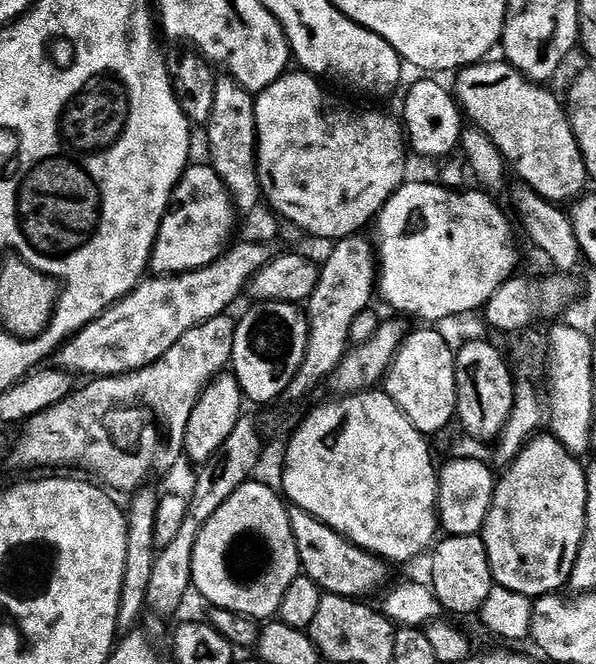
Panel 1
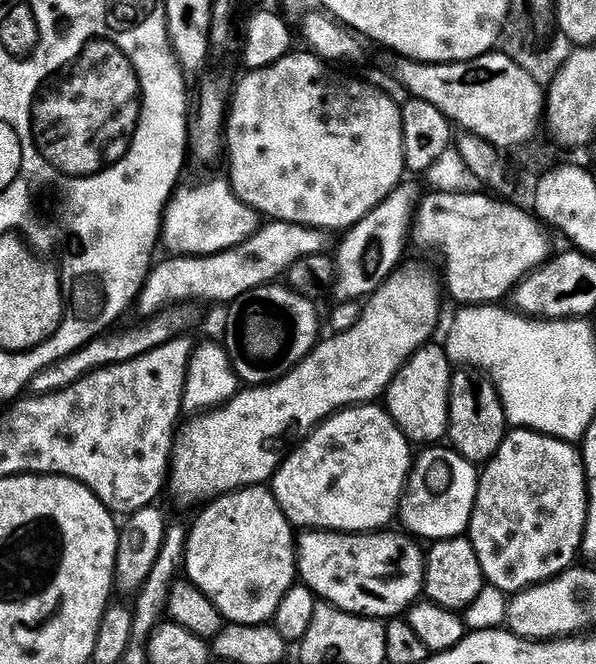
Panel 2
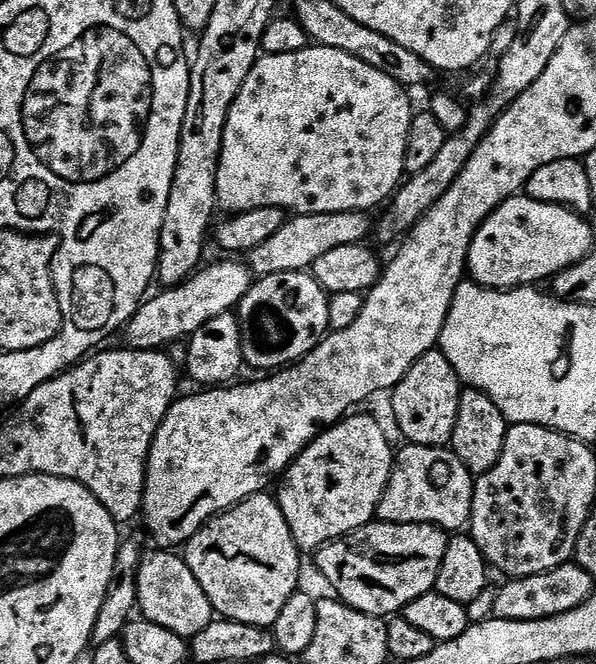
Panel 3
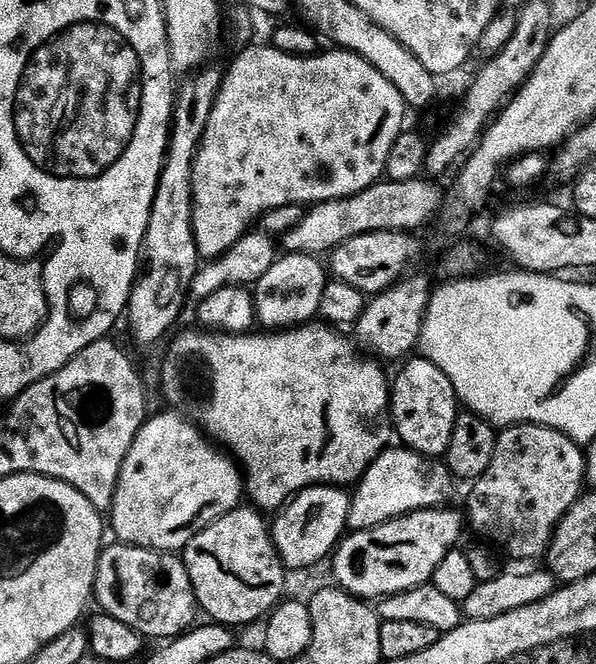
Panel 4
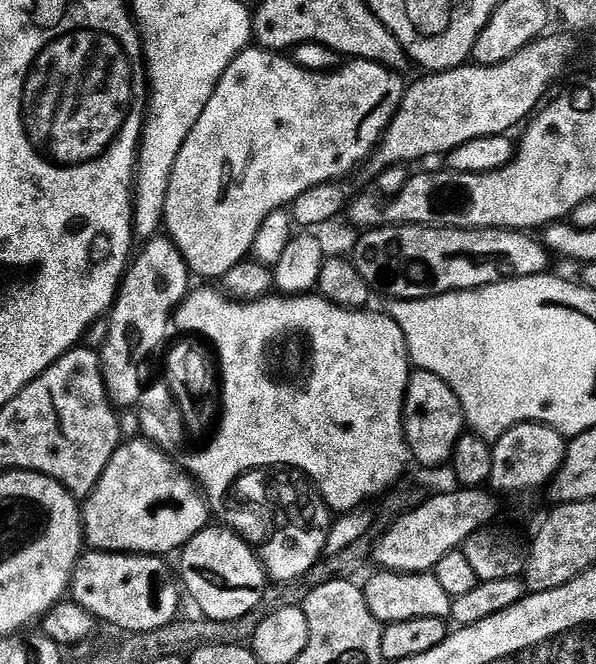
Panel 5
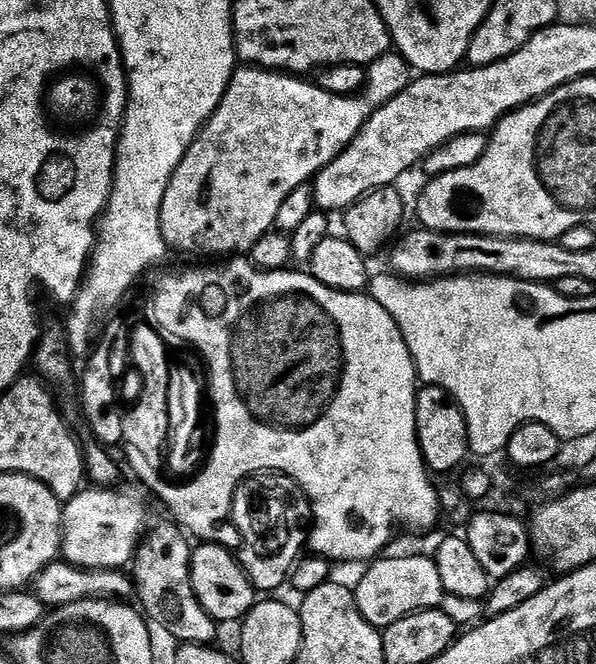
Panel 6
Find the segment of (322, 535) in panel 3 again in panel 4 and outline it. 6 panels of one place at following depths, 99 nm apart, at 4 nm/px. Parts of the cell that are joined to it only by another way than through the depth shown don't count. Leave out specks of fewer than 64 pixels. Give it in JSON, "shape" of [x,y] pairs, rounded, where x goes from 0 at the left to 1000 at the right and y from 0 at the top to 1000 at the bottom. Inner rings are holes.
{"shape":[[[535,729],[503,735],[497,745],[477,761],[470,777],[455,785],[456,813],[477,842],[478,857],[513,855],[559,836],[569,816],[586,800],[584,776],[591,748],[576,733]]]}

